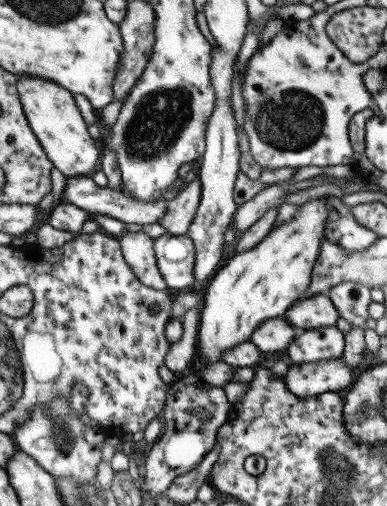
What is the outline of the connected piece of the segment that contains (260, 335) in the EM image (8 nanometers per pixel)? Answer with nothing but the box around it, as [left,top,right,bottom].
[249,317,298,354]

